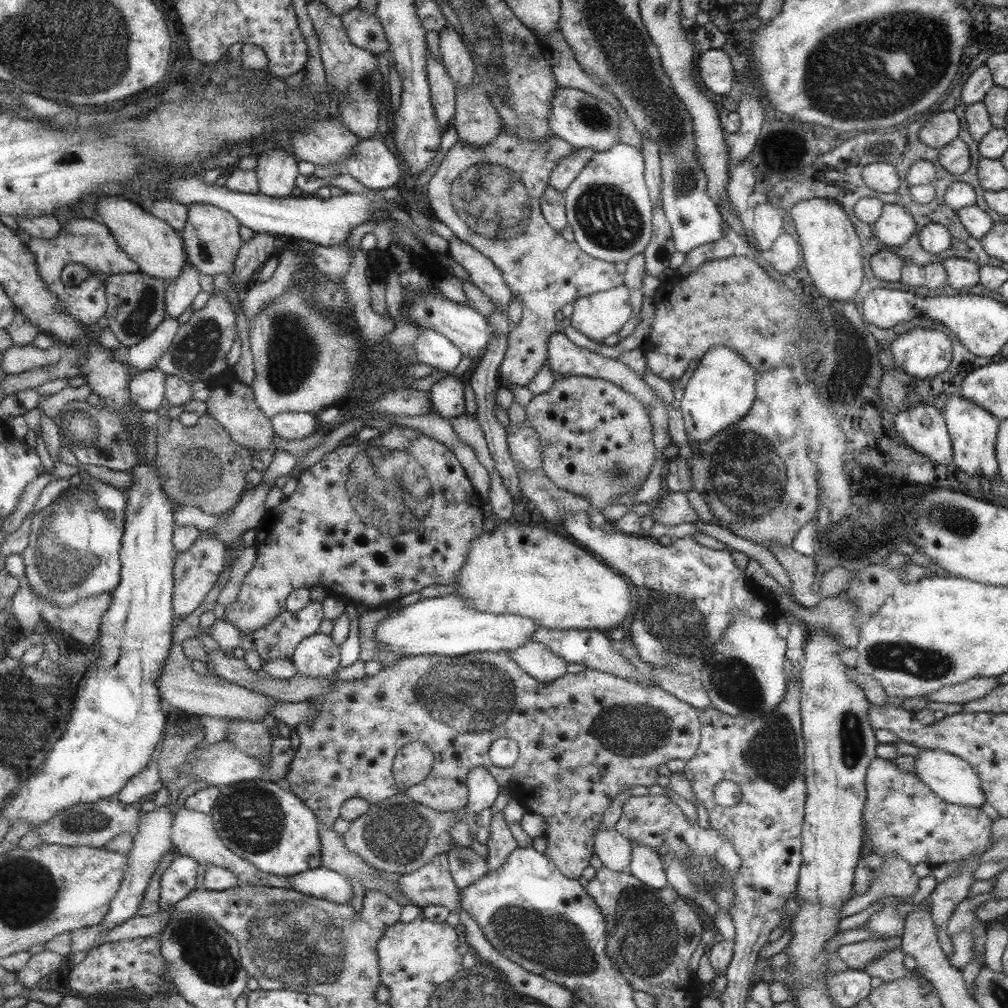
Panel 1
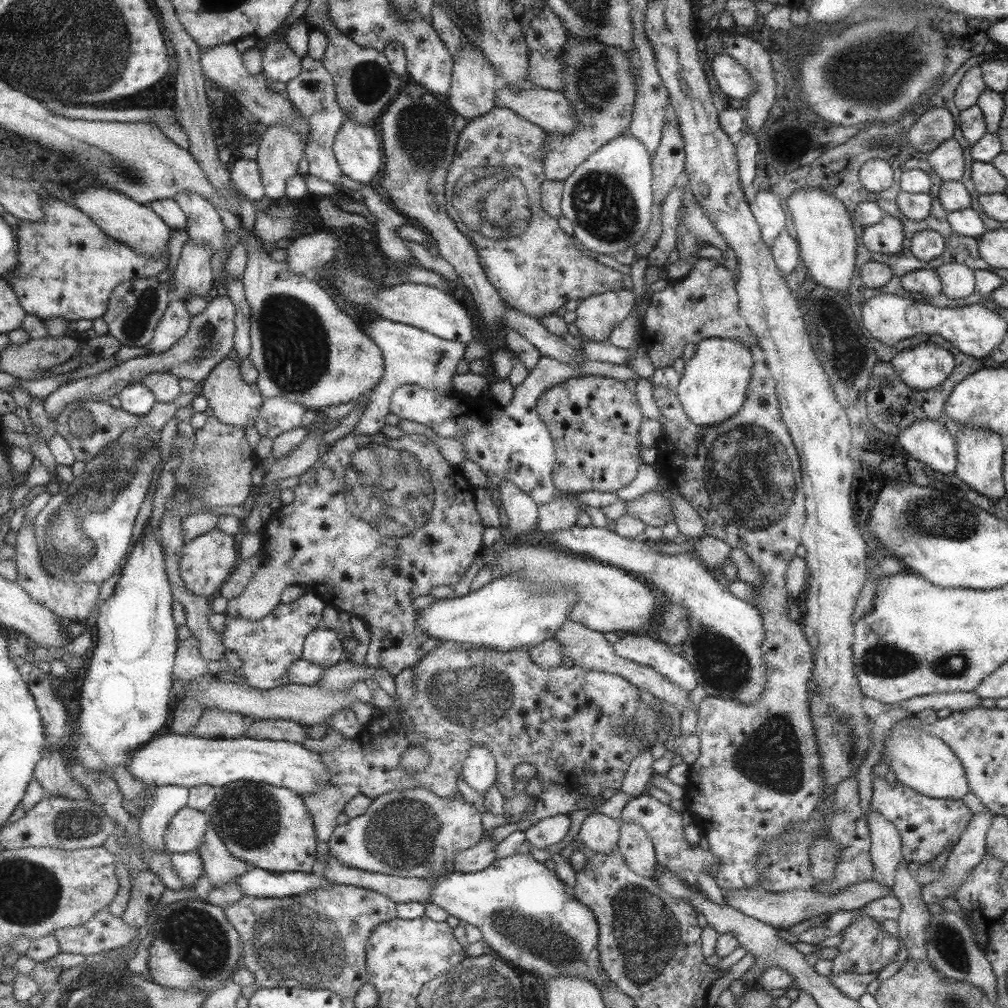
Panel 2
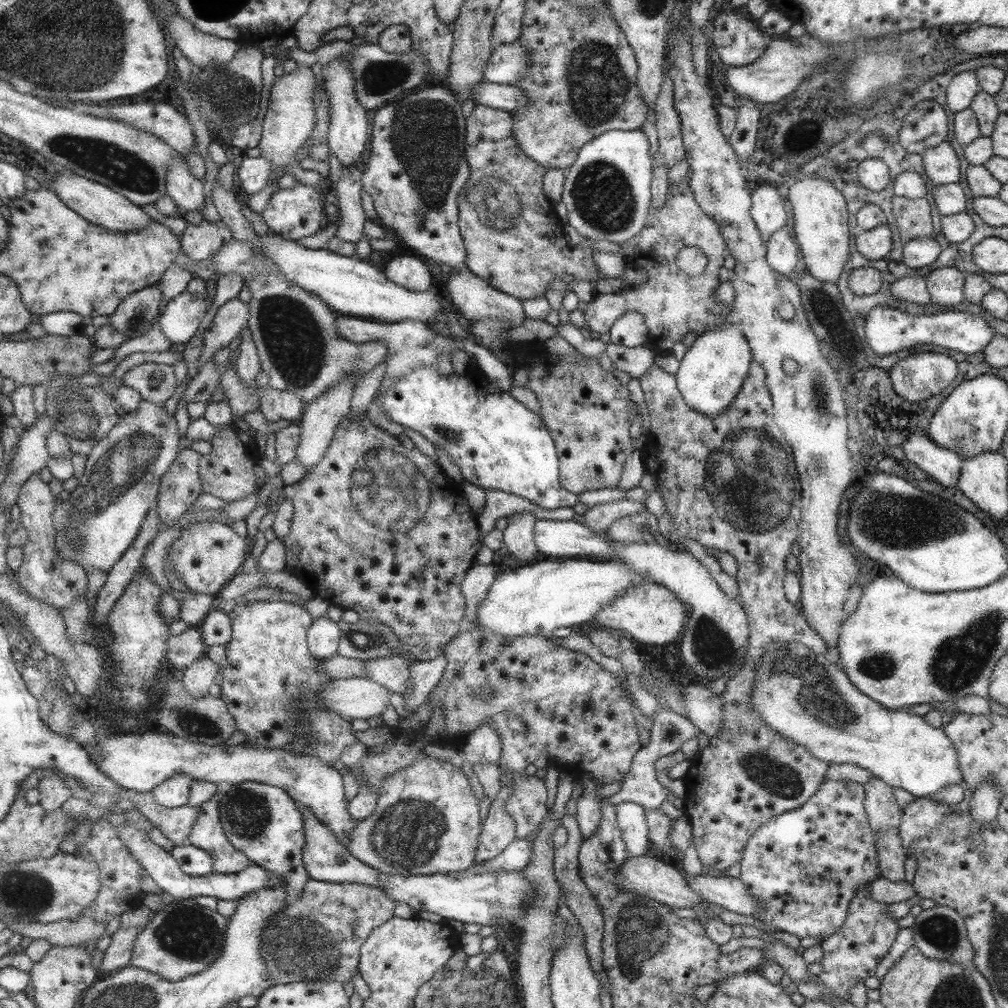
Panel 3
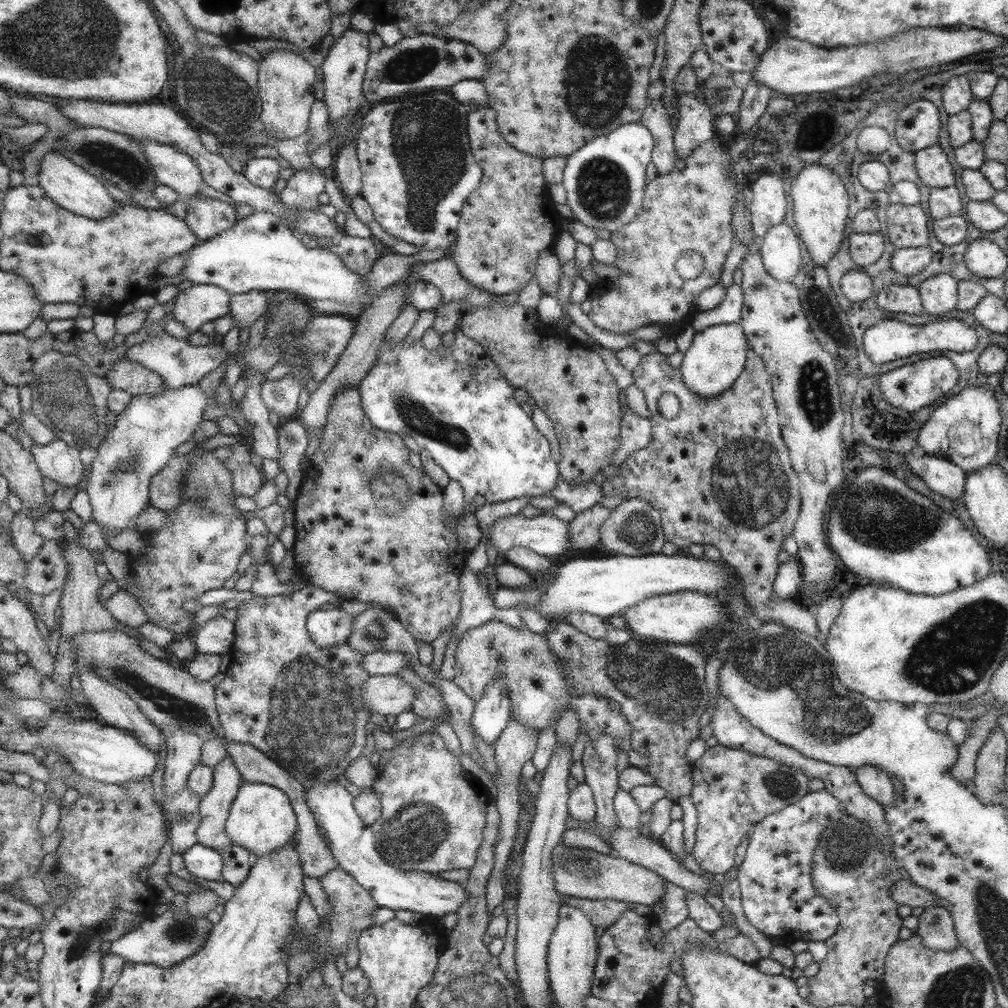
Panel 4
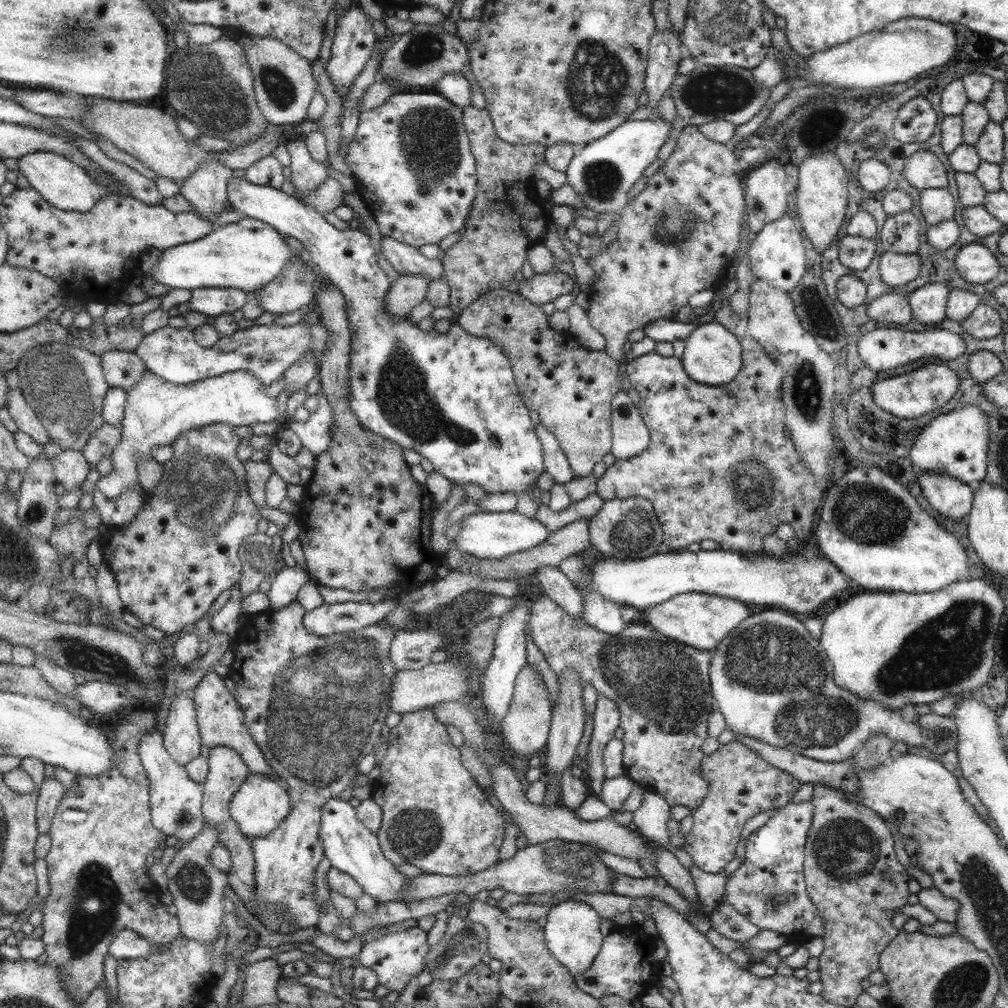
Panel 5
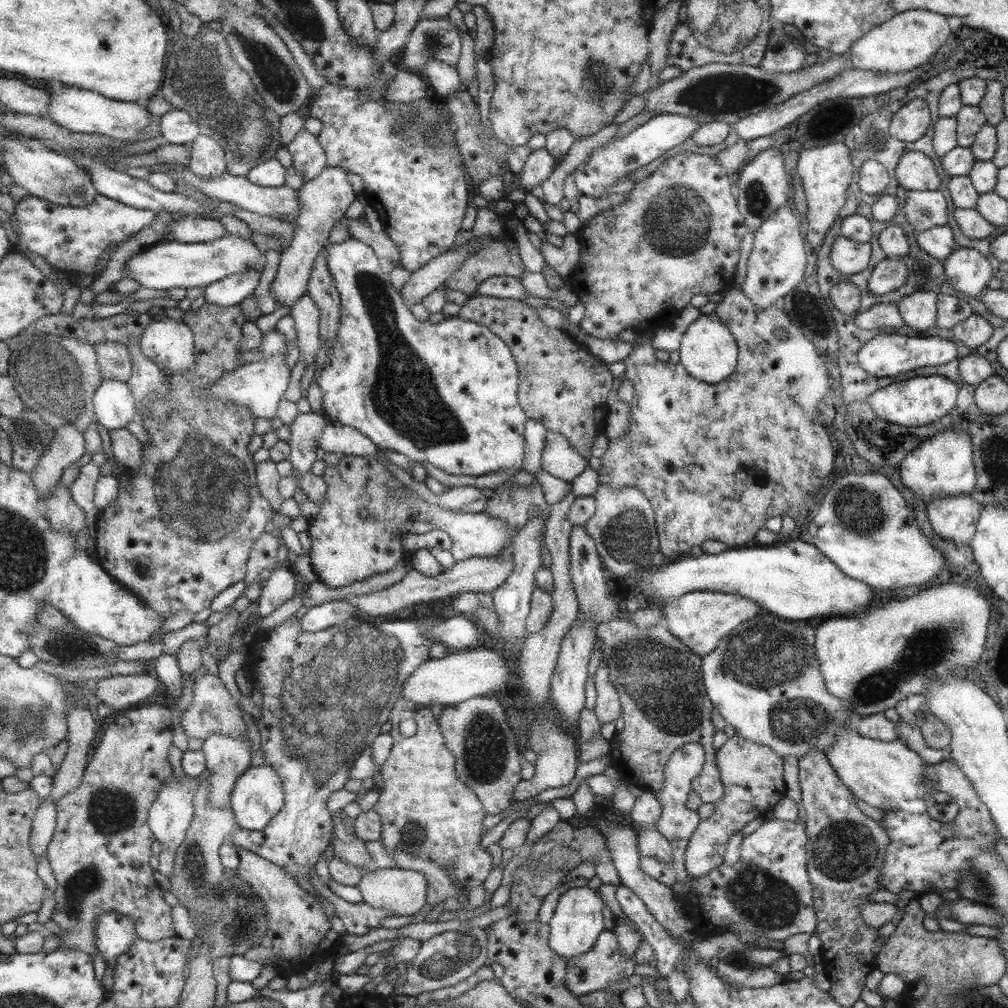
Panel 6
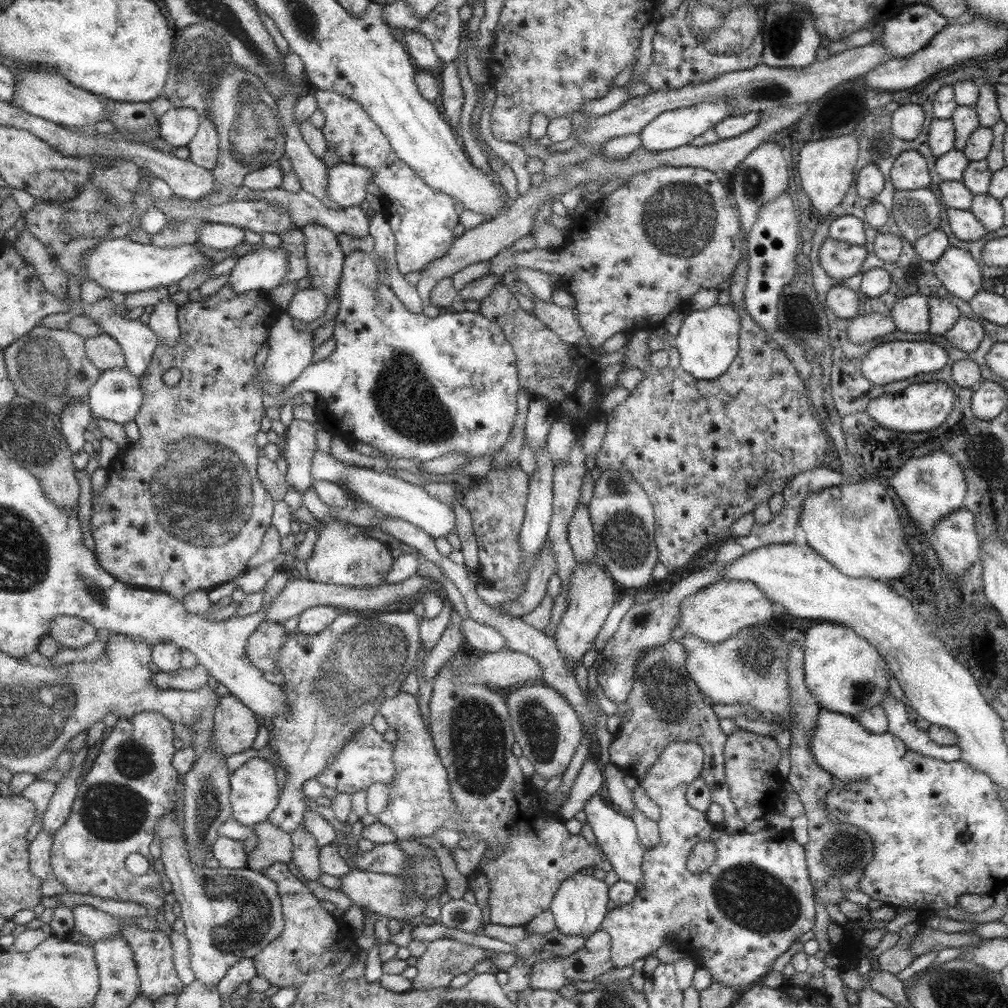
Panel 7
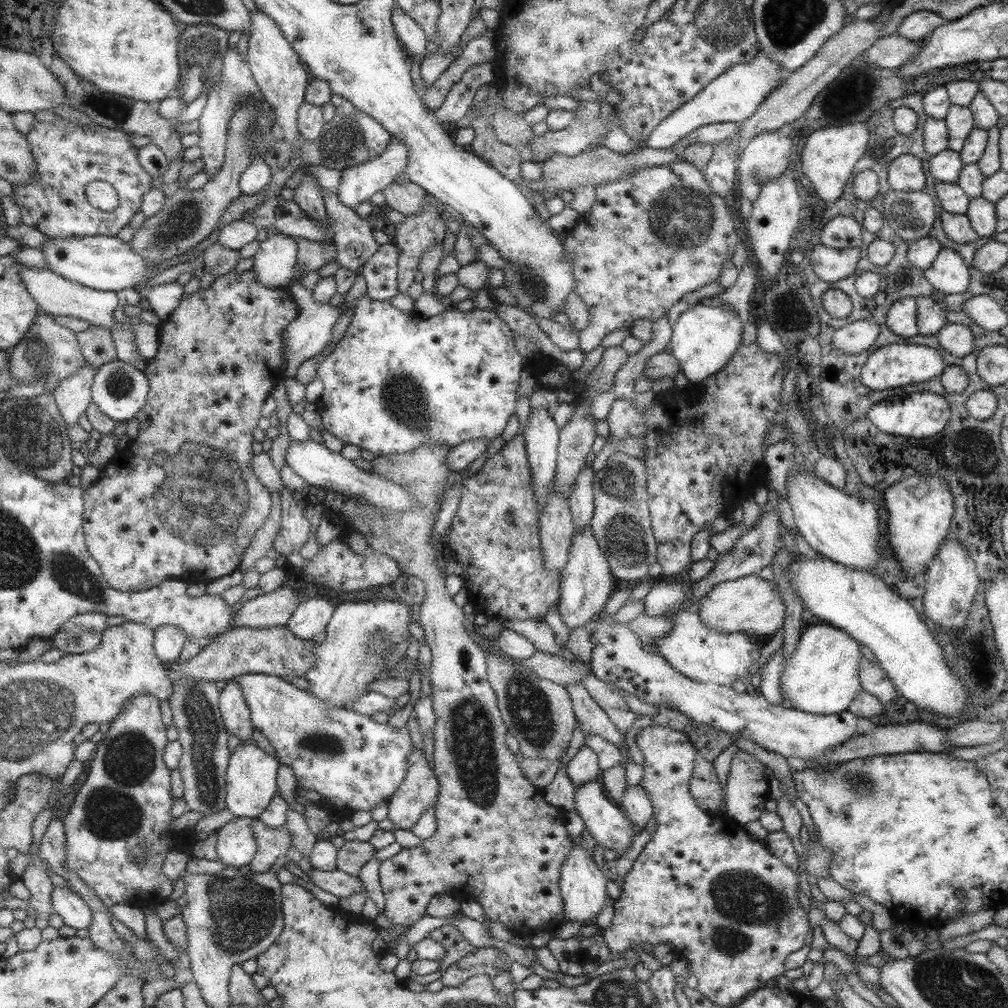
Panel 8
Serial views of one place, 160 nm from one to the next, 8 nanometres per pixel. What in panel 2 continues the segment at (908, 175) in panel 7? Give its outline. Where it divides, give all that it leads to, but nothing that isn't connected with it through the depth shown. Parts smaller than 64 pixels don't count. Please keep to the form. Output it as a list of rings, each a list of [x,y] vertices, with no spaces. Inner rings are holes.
[[[951,138],[928,153],[927,164],[942,181],[960,181],[963,176],[963,155],[959,143]]]

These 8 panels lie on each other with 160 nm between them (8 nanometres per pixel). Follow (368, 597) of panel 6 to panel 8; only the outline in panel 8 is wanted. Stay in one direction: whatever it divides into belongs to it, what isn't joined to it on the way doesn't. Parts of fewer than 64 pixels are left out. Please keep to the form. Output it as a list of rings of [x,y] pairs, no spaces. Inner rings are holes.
[[[284,585],[275,592],[245,601],[234,611],[232,624],[253,629],[287,626],[292,612],[303,600],[290,586]]]

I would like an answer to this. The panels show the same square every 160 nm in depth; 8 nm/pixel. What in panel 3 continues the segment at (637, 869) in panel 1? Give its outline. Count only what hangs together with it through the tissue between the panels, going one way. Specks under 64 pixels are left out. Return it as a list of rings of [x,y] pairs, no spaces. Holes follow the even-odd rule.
[[[620,802],[614,808],[617,825],[627,845],[628,857],[644,855],[650,842],[644,809],[634,802]]]

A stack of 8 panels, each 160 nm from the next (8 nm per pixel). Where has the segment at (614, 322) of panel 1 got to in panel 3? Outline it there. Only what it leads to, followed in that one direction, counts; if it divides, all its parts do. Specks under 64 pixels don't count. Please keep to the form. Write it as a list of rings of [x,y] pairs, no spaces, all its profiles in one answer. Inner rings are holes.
[[[685,176],[677,184],[669,184],[665,204],[661,208],[649,208],[648,222],[640,234],[618,245],[621,248],[620,253],[624,262],[639,262],[635,268],[645,271],[647,281],[643,284],[625,287],[624,291],[596,293],[587,303],[587,308],[583,312],[585,324],[593,332],[599,334],[607,332],[620,316],[626,312],[636,312],[643,317],[651,347],[671,351],[673,345],[681,342],[683,335],[687,332],[695,332],[700,335],[705,331],[716,329],[730,320],[729,305],[721,304],[715,297],[715,290],[720,283],[719,271],[723,268],[723,257],[727,253],[727,245],[723,234],[720,233],[719,226],[700,208],[699,203],[695,200],[695,195],[688,187],[688,176]],[[683,247],[697,247],[704,252],[707,263],[701,275],[687,277],[685,273],[681,273],[675,267],[676,252]]]

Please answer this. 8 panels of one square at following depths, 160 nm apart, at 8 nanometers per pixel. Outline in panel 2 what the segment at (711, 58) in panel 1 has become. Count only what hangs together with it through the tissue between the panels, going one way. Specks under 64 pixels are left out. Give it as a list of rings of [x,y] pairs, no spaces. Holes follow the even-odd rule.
[[[722,52],[714,57],[711,66],[721,92],[731,99],[745,101],[754,89],[754,82],[749,76],[748,69]]]

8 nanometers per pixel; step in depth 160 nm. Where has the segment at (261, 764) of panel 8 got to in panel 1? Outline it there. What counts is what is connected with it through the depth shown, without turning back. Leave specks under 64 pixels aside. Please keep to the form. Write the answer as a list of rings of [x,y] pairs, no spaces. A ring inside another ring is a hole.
[[[265,779],[241,780],[241,782],[227,785],[217,799],[212,812],[216,830],[223,839],[225,846],[237,856],[253,863],[259,870],[278,877],[300,875],[301,872],[323,866],[322,840],[320,836],[323,828],[309,805],[300,799],[287,785],[266,781]]]

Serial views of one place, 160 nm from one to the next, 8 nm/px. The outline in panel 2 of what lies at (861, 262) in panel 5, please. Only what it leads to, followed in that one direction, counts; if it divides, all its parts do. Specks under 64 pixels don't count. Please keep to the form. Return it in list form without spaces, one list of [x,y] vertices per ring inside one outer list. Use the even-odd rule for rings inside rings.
[[[884,214],[879,223],[863,227],[861,242],[871,253],[896,253],[903,244],[903,227],[897,218]]]

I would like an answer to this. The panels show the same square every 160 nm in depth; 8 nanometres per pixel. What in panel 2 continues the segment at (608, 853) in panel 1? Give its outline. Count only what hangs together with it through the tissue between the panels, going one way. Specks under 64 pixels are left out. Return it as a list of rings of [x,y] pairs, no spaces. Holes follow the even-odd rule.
[[[589,814],[581,822],[578,840],[589,853],[610,853],[616,846],[620,823],[603,814]]]

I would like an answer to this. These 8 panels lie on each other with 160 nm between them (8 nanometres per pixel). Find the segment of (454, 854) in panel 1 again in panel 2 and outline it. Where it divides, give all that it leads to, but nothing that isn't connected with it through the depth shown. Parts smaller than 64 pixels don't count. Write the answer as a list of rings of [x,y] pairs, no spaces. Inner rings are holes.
[[[489,831],[488,835],[481,837],[479,843],[456,854],[456,858],[453,859],[453,870],[468,873],[477,872],[487,868],[489,864],[496,860],[496,844],[497,843],[491,839]]]

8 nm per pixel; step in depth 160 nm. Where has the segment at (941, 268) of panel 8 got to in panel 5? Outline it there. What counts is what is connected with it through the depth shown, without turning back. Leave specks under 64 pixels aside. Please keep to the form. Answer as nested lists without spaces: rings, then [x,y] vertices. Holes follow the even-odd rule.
[[[981,244],[961,246],[955,253],[954,262],[957,274],[971,284],[991,282],[1000,274],[997,259]]]

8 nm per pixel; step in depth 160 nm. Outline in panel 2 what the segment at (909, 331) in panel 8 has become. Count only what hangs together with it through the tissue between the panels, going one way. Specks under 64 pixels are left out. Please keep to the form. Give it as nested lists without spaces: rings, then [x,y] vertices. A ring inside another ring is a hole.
[[[946,263],[934,270],[941,285],[940,293],[945,298],[961,299],[974,292],[974,270],[967,266],[958,263]]]

